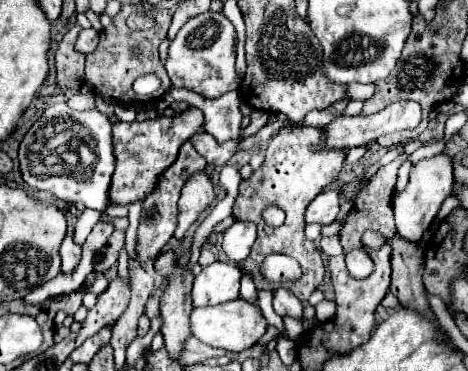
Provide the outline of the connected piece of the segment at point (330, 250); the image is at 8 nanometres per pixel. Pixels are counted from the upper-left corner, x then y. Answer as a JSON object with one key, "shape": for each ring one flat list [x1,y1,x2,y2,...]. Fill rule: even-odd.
{"shape":[[331,236,331,238,321,238,321,240,319,240,319,248,321,248,327,256,335,256,335,254,341,252,341,244,339,244,339,240,337,240,335,236]]}

